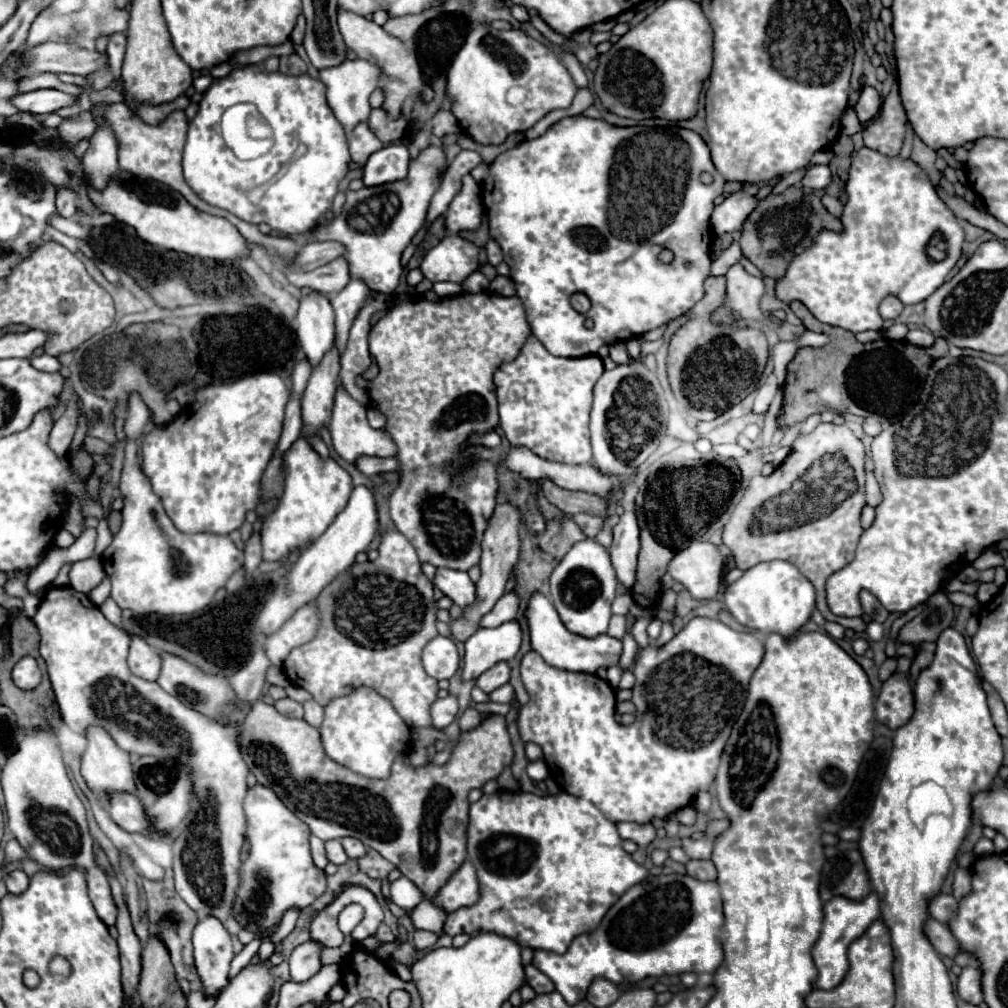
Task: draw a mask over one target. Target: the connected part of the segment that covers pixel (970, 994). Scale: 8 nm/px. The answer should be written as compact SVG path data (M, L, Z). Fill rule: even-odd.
M973 960L967 968L963 968L963 972L959 974L959 980L957 980L957 994L959 994L961 1002L975 1004L975 1006L979 1006L983 1002L983 992L981 992L979 978L981 978L979 966Z

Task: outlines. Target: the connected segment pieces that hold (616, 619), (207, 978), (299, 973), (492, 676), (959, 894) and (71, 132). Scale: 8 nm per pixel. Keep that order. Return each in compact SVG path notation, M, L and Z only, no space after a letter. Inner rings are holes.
M613 616L611 622L609 622L609 630L607 630L607 634L609 634L611 638L623 640L625 632L627 632L627 616Z
M213 916L201 918L199 924L195 926L195 930L193 930L193 956L195 956L197 974L199 974L199 988L209 998L217 996L229 984L229 964L233 960L233 948L231 948L229 932Z
M309 940L293 950L289 958L293 982L307 982L311 976L315 976L321 970L321 962L319 962L321 948L323 948L321 944Z
M497 662L493 668L489 668L487 672L483 672L483 674L475 680L475 684L477 684L483 692L489 694L489 692L493 692L495 688L507 684L507 682L509 682L509 676L511 676L509 664L507 664L507 662Z
M957 868L954 872L953 883L956 883L953 887L953 895L957 900L960 900L963 896L966 896L971 891L971 871L966 868Z
M81 112L79 116L67 118L61 126L59 132L63 132L63 140L71 140L71 144L77 144L79 140L87 138L95 132L95 120L91 112Z

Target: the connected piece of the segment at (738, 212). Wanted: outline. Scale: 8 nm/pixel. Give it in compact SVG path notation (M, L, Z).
M745 190L733 192L719 206L715 206L711 214L711 226L715 234L739 232L747 220L747 216L757 208L759 200Z

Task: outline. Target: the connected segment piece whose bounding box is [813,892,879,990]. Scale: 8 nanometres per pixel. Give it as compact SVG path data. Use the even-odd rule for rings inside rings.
M875 892L865 896L861 902L853 902L853 900L837 896L825 904L823 912L825 912L823 914L823 930L821 930L817 944L813 946L813 962L819 972L813 988L833 990L835 986L841 984L841 980L845 978L845 974L849 970L849 962L847 962L849 944L853 940L857 940L859 936L863 936L863 932L871 926L871 922L879 918L879 898Z

